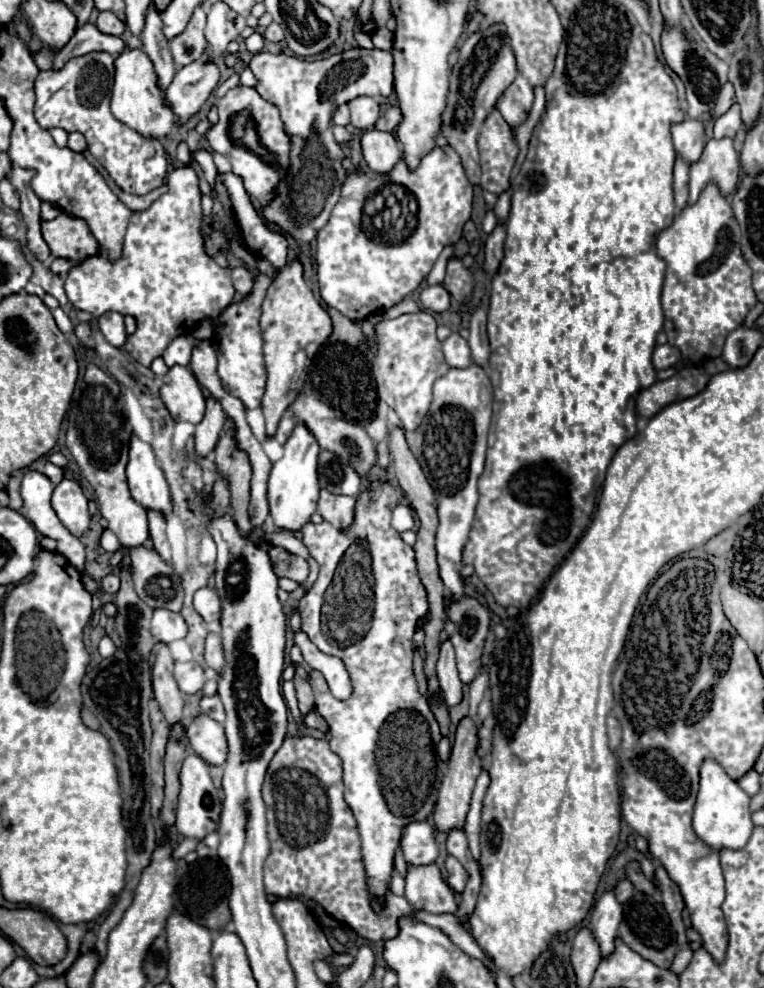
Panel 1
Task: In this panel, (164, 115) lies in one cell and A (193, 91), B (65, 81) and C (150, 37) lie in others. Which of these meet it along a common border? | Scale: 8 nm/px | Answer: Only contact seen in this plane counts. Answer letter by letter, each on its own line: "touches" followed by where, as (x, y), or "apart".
A: touches (169, 106)
B: touches (119, 119)
C: touches (154, 68)

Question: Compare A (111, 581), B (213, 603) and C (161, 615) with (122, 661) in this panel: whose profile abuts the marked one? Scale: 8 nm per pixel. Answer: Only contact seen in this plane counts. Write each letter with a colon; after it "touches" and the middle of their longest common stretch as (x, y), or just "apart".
A: touches (120, 583)
B: apart
C: touches (150, 629)

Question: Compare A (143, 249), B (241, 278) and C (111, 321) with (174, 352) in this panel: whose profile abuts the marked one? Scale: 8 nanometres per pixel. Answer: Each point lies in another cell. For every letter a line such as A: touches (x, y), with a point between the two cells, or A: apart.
A: touches (172, 340)
B: apart
C: apart

